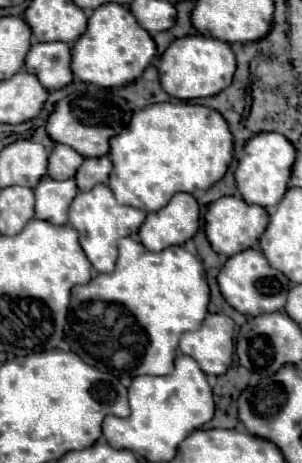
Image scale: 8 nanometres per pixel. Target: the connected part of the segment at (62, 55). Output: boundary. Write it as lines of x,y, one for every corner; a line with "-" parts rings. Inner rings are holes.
65,42
33,44
29,56
25,58
25,70
33,72
49,92
65,88
73,80
69,44

